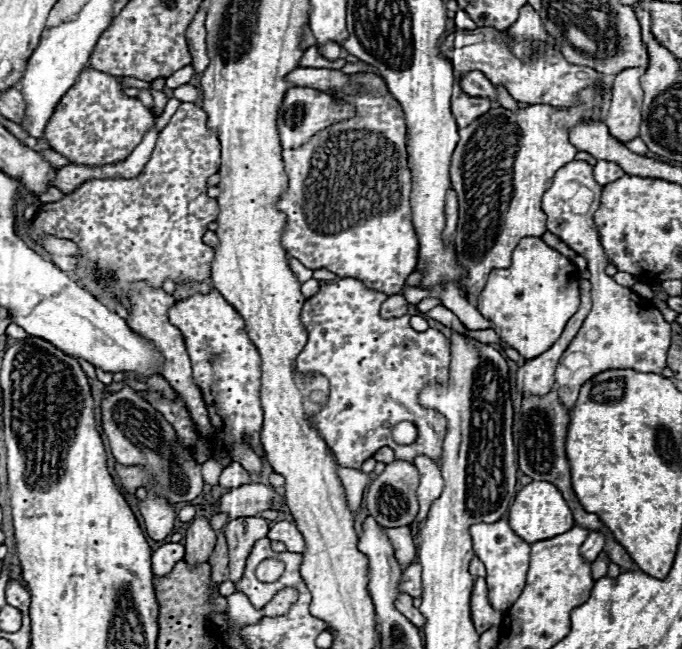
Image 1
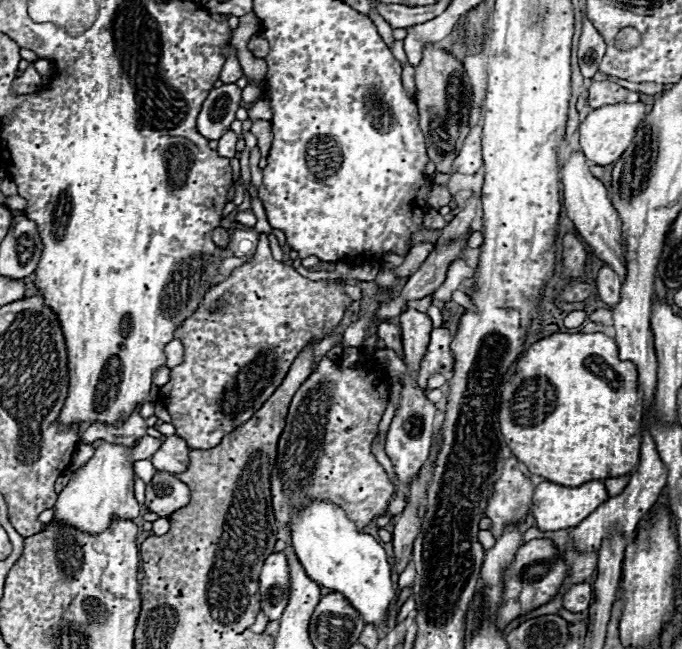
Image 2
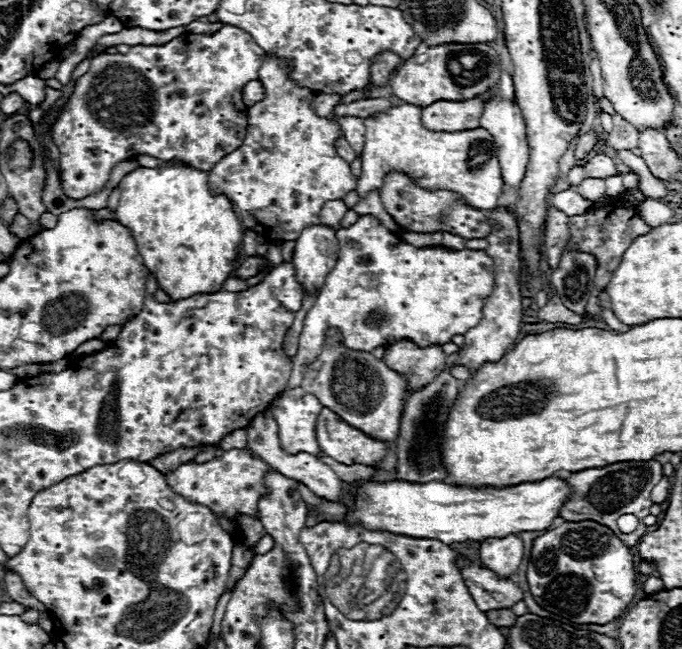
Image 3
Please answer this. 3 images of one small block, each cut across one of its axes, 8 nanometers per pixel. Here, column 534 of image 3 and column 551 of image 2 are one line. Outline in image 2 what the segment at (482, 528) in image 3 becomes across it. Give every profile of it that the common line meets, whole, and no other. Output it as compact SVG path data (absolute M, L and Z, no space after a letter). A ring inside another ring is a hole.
M590 480L584 482L582 486L560 486L554 482L542 482L538 484L536 492L534 492L534 500L532 500L532 514L538 522L538 528L542 532L550 532L550 530L562 530L562 528L574 528L578 526L584 518L588 518L600 504L604 504L608 500L608 490L604 486L604 480Z

